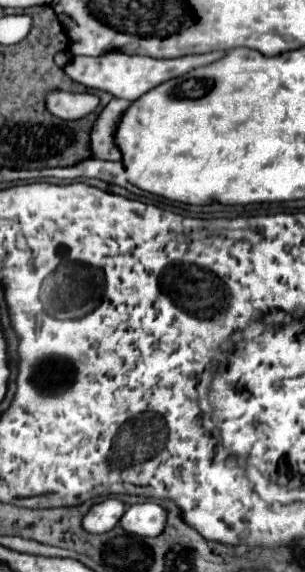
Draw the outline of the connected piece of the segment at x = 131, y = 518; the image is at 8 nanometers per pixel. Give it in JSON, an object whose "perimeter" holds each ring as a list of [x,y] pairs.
{"perimeter":[[[148,501],[148,503],[128,507],[124,517],[120,519],[120,525],[124,527],[124,531],[132,535],[156,537],[164,531],[166,517],[168,517],[168,511],[162,505]]]}

